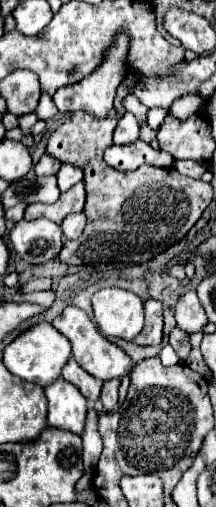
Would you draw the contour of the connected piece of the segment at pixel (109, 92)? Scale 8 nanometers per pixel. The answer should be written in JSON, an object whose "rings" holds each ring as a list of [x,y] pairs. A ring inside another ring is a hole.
{"rings":[[[119,34],[113,42],[113,48],[109,48],[109,54],[107,54],[107,60],[85,80],[77,82],[77,84],[71,84],[71,86],[63,86],[59,88],[55,94],[53,94],[53,102],[57,106],[59,112],[73,112],[73,110],[85,110],[89,114],[93,114],[95,118],[101,118],[105,120],[109,110],[113,108],[113,98],[115,98],[115,92],[117,92],[117,86],[121,84],[123,80],[123,74],[125,74],[125,56],[127,56],[127,48],[129,48],[129,38],[127,34]]]}

